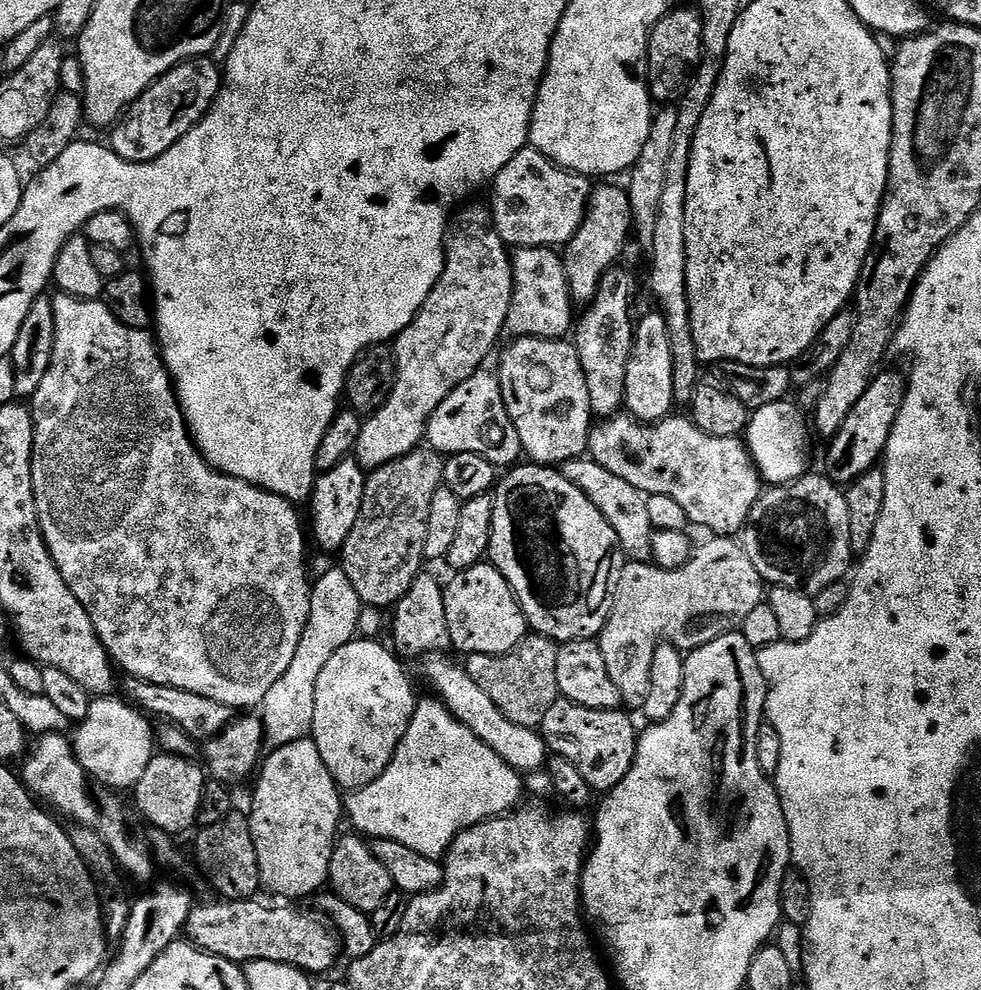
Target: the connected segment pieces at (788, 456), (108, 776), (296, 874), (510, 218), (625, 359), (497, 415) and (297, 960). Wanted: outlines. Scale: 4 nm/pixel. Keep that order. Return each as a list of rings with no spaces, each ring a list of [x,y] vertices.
[[[785,398],[783,400],[779,400],[778,402],[774,402],[770,406],[762,406],[761,408],[755,409],[751,413],[750,419],[748,421],[748,427],[746,429],[746,443],[748,445],[748,453],[752,456],[753,462],[756,464],[756,469],[760,471],[760,479],[763,481],[765,485],[775,486],[777,484],[789,484],[790,482],[794,482],[800,476],[805,475],[809,471],[808,468],[808,428],[810,432],[810,420],[804,417],[804,412],[799,408],[796,404],[791,404],[791,399]]]
[[[118,696],[95,697],[72,741],[75,756],[91,779],[116,790],[131,791],[156,755],[156,730],[145,713],[126,702]]]
[[[309,737],[273,749],[261,763],[259,774],[248,817],[258,854],[261,885],[286,898],[304,898],[328,881],[330,858],[339,833],[338,824],[344,814],[341,789],[322,761],[317,744]]]
[[[537,148],[519,151],[493,180],[490,207],[499,237],[510,248],[567,246],[582,226],[593,181],[547,160]]]
[[[614,267],[605,274],[598,286],[598,294],[583,309],[584,317],[581,320],[579,317],[574,328],[576,353],[582,362],[586,390],[590,390],[592,415],[596,418],[611,418],[624,408],[626,366],[630,366],[634,339],[632,295],[636,292],[636,280],[631,270],[624,267]]]
[[[499,355],[487,356],[482,366],[478,366],[478,370],[474,370],[474,374],[466,378],[466,382],[459,384],[448,395],[446,402],[438,406],[438,410],[434,410],[428,420],[426,444],[445,457],[454,454],[482,454],[482,458],[486,458],[500,470],[515,465],[521,459],[518,430],[514,430],[514,422],[502,398]]]
[[[256,898],[250,900],[221,899],[220,904],[197,903],[188,918],[187,939],[195,948],[201,948],[203,952],[209,952],[218,958],[226,958],[241,966],[265,960],[266,962],[289,964],[291,968],[298,968],[309,974],[315,974],[315,972],[328,974],[328,971],[335,966],[336,959],[342,956],[340,938],[331,923],[315,911],[312,913],[303,912],[300,908],[271,908],[270,905],[259,904],[258,901],[259,899]]]

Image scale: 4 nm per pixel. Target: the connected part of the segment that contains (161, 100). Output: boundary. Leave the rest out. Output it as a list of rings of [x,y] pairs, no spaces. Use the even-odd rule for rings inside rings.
[[[193,58],[171,68],[129,106],[118,126],[111,129],[112,151],[117,152],[124,160],[139,164],[166,154],[170,146],[180,141],[208,113],[208,107],[214,103],[220,92],[221,83],[221,69],[218,64],[216,68],[212,58]]]

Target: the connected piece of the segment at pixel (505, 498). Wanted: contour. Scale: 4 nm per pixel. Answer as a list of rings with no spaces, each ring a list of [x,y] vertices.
[[[524,462],[508,474],[494,489],[494,526],[487,559],[512,587],[533,633],[555,640],[558,645],[571,640],[596,640],[612,613],[612,593],[622,567],[618,534],[594,502],[555,467]]]

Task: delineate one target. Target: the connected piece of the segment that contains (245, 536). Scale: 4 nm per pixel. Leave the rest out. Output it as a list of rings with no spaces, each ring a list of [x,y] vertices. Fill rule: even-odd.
[[[56,294],[51,297],[54,306],[54,354],[52,355],[52,365],[50,370],[46,370],[46,378],[42,378],[42,386],[30,397],[30,407],[34,418],[34,446],[32,447],[32,485],[34,486],[34,498],[36,499],[36,509],[40,519],[40,529],[44,535],[46,546],[62,574],[62,578],[70,586],[74,598],[82,602],[86,614],[90,614],[90,622],[94,622],[94,630],[99,634],[100,641],[106,646],[108,655],[112,657],[112,663],[121,673],[129,672],[129,677],[146,682],[154,682],[158,686],[174,686],[178,690],[190,690],[194,694],[202,694],[202,698],[214,698],[214,702],[222,702],[227,708],[239,710],[255,709],[266,698],[266,693],[282,674],[290,667],[290,661],[294,658],[294,650],[298,650],[298,638],[306,630],[306,622],[310,614],[310,578],[304,569],[304,536],[306,540],[306,528],[300,525],[300,516],[296,513],[297,505],[290,500],[283,500],[280,496],[275,496],[273,492],[265,492],[262,488],[255,488],[253,484],[247,484],[244,480],[239,480],[233,476],[226,476],[213,468],[204,455],[196,447],[192,433],[188,430],[188,424],[184,421],[184,412],[180,408],[180,401],[176,398],[176,389],[168,368],[164,365],[163,355],[154,339],[151,331],[142,328],[131,328],[122,323],[109,310],[103,299],[83,300],[65,294]]]

